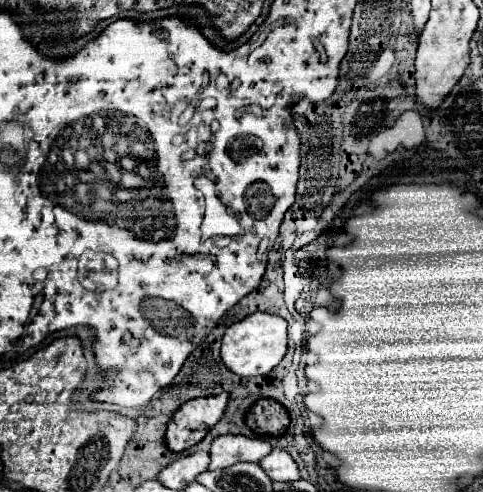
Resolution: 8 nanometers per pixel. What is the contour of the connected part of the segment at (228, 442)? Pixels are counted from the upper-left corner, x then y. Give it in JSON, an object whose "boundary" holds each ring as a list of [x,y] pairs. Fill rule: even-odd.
{"boundary":[[[241,434],[217,436],[211,444],[209,470],[223,470],[241,460],[259,462],[271,452],[271,444],[265,438],[247,438]]]}

